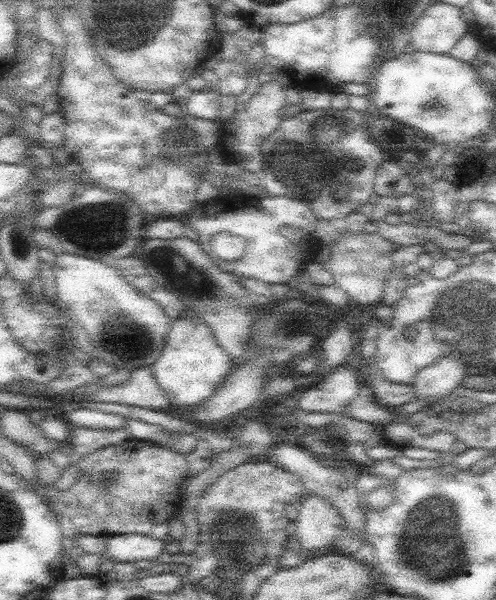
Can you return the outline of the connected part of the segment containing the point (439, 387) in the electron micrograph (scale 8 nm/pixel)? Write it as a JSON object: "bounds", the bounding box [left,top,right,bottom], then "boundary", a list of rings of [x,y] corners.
{"bounds":[411,358,468,400],"boundary":[[[440,358],[431,366],[426,366],[411,382],[414,386],[414,400],[439,400],[454,392],[468,378],[468,367],[458,358]]]}

